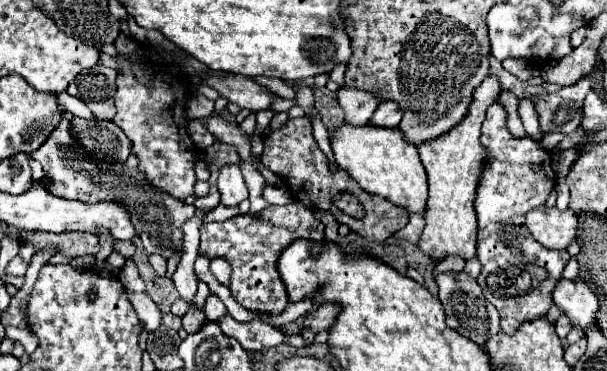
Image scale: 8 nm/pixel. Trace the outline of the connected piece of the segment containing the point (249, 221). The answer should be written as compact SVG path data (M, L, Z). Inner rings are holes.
M290 202L286 206L268 206L256 214L238 214L226 222L206 222L200 228L200 248L198 254L212 260L212 258L224 258L232 272L230 272L230 292L234 296L234 300L246 308L246 310L254 311L257 314L282 314L282 310L288 304L288 294L286 294L286 286L278 274L278 258L280 254L294 242L294 240L310 240L312 242L312 256L318 258L320 256L320 246L324 242L324 224L320 220L314 218L312 210L308 210L306 206L300 206L300 202Z

